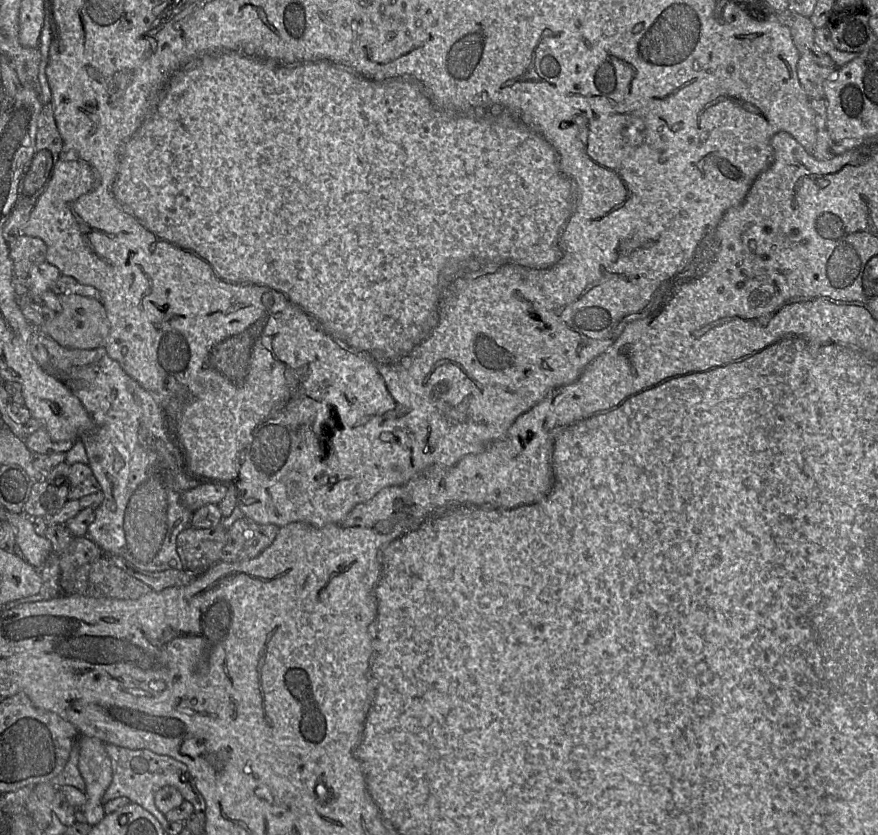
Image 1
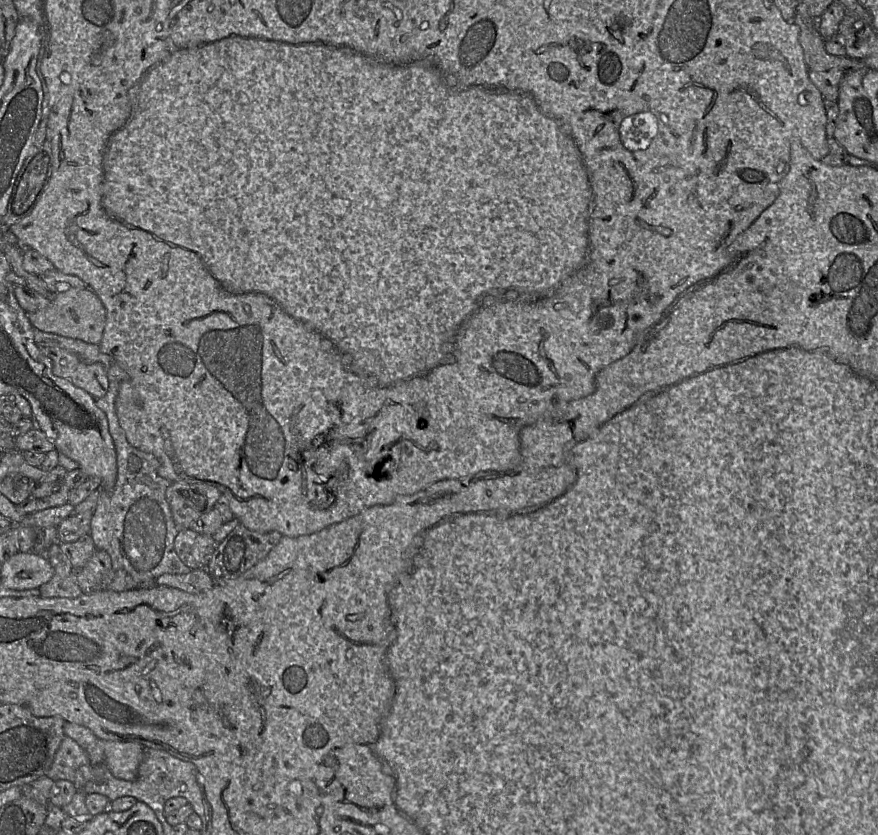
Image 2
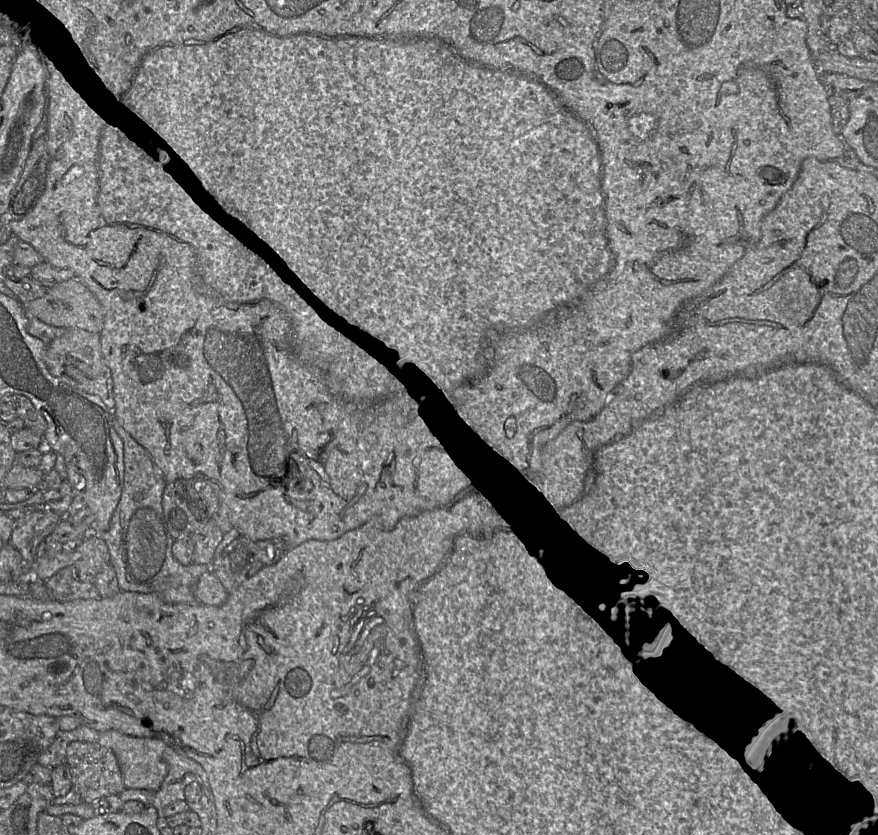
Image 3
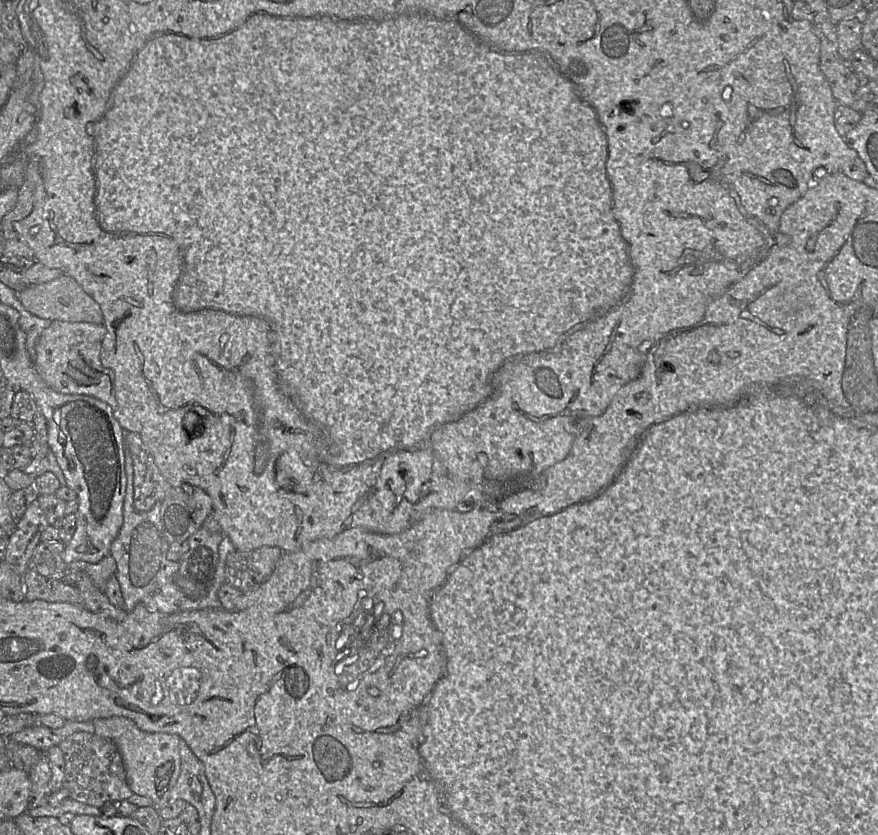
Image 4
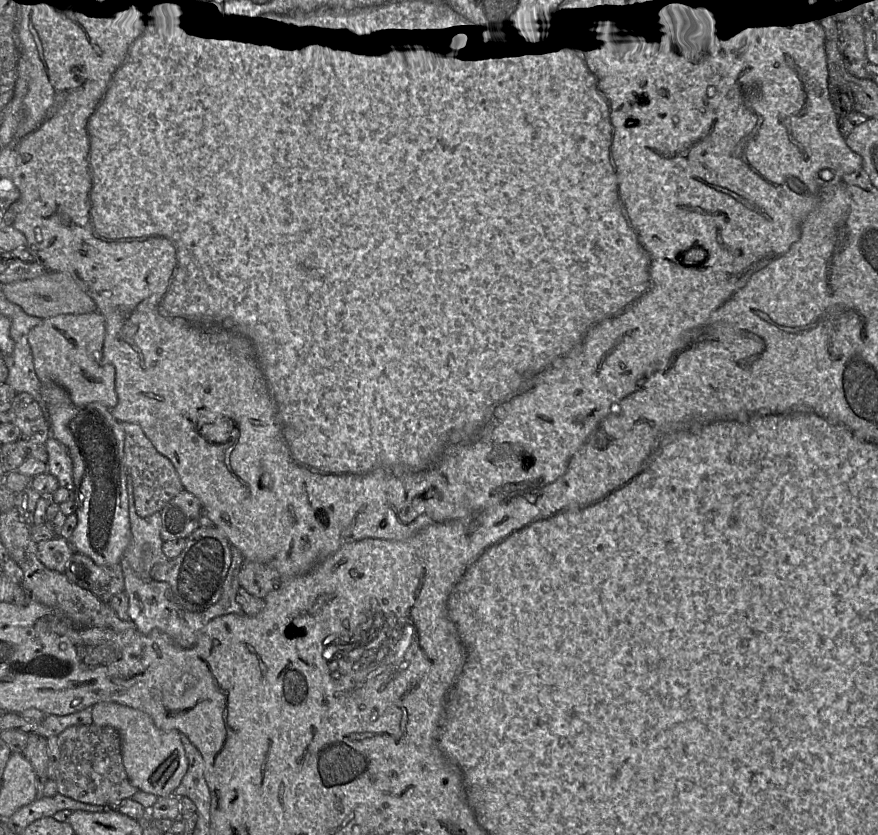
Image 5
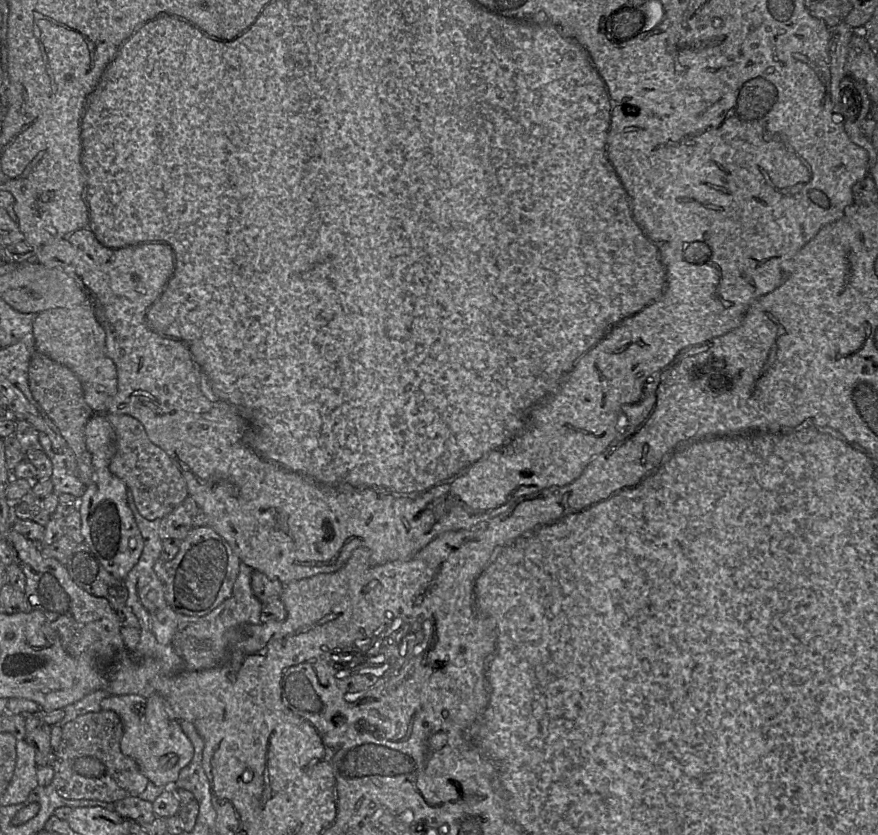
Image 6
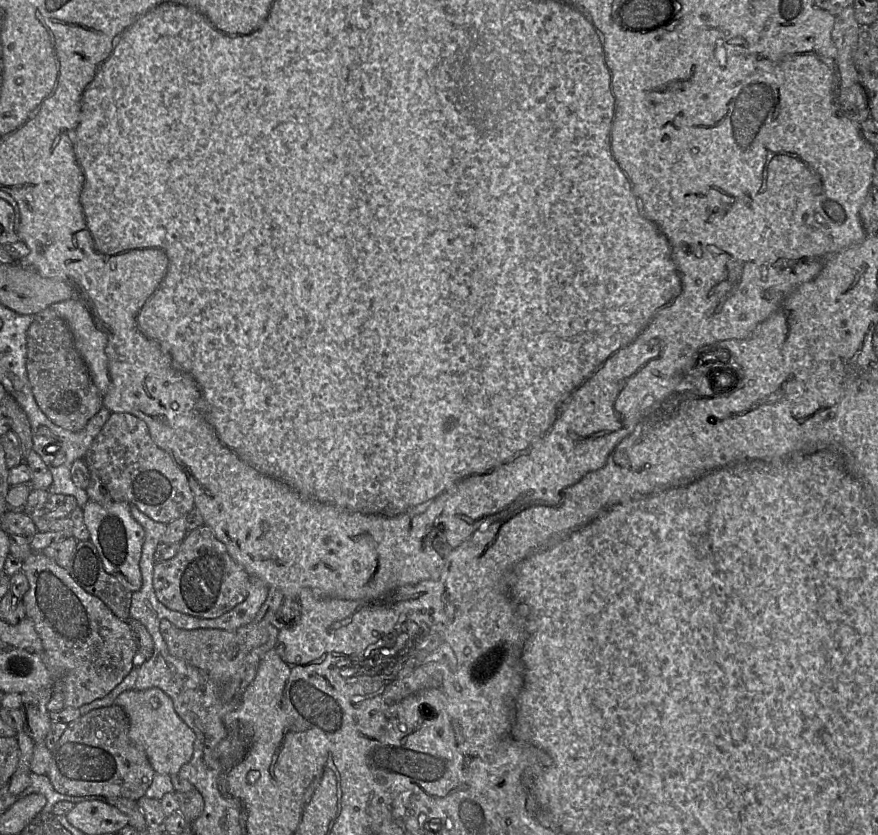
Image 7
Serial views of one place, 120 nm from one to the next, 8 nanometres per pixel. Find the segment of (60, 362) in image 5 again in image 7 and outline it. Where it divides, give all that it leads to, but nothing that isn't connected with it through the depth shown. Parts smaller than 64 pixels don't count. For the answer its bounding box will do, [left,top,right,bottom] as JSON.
[50,295,111,395]

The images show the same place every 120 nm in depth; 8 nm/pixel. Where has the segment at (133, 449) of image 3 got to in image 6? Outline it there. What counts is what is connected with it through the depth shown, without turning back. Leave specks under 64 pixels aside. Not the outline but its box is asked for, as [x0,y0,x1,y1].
[124,490,262,676]

